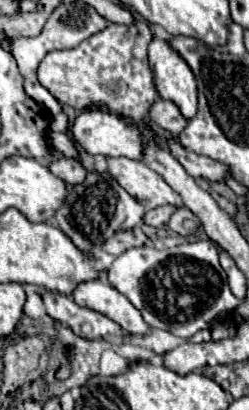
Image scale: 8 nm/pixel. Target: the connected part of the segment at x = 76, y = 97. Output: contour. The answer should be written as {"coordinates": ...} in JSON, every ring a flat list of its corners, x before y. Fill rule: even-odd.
{"coordinates":[[138,19,134,25,110,23,104,31,88,37,76,49,50,51,38,67,38,81,60,101,78,111,96,111,106,107,110,113,144,121,152,103,160,99,154,75,148,65,148,45,152,33,146,21]]}

